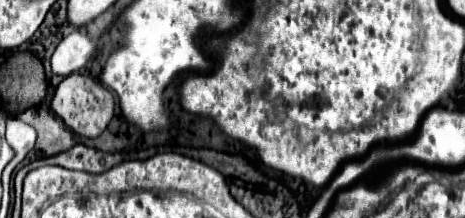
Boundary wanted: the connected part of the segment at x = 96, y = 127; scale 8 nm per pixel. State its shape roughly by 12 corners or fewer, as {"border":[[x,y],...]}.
{"border":[[84,75],[66,77],[50,109],[94,139],[114,115],[114,97]]}

